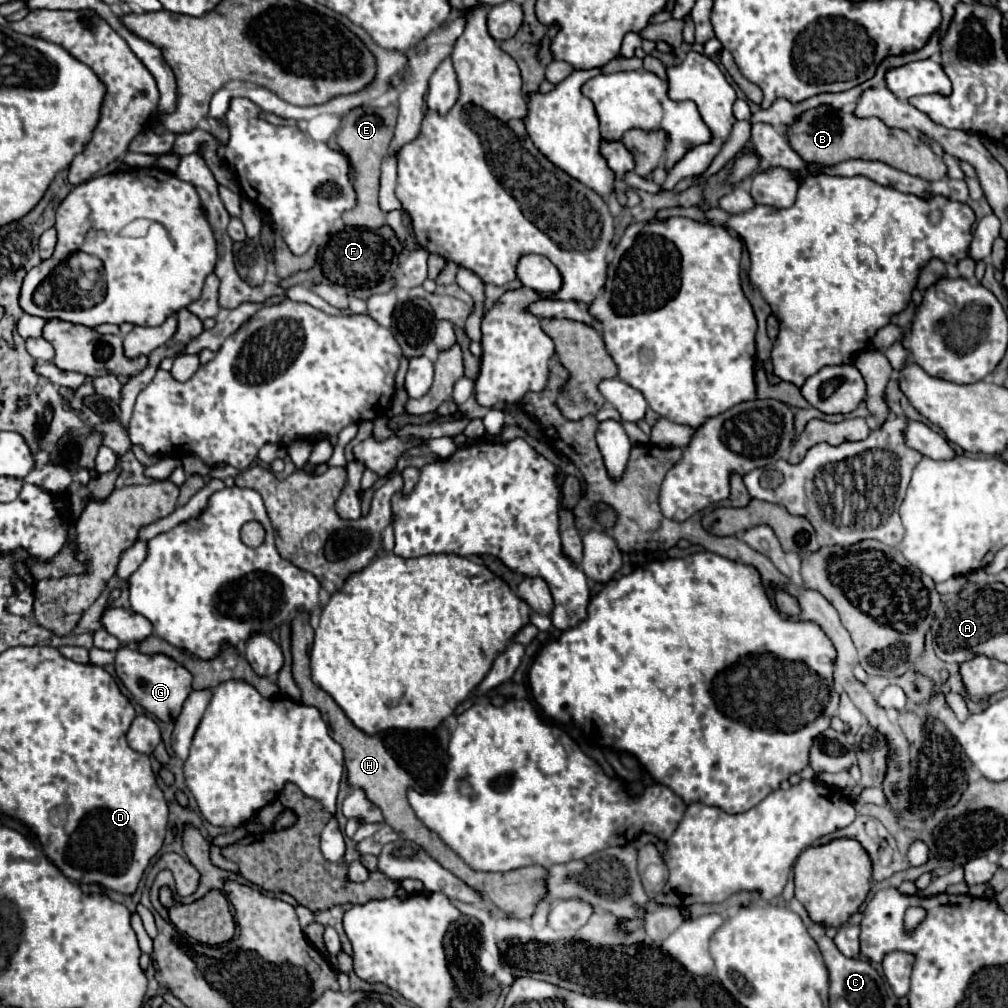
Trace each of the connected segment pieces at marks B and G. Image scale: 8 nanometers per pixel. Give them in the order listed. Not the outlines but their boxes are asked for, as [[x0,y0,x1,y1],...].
[[787,106,947,180],[115,646,193,722]]

